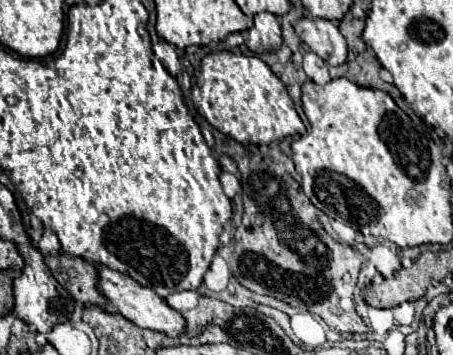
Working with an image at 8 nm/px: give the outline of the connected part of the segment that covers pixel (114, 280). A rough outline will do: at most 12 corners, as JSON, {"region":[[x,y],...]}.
{"region":[[98,265],[96,287],[134,325],[182,333],[182,315],[150,287]]}

